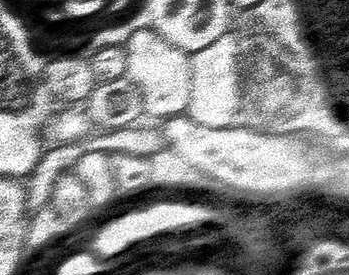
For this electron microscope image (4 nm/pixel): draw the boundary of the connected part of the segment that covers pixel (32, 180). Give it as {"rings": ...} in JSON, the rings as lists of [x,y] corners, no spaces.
{"rings":[[[138,124],[131,128],[97,132],[75,143],[50,145],[27,179],[27,200],[29,201],[30,211],[41,212],[52,207],[55,184],[59,184],[59,180],[63,180],[63,176],[74,173],[79,160],[83,160],[83,156],[87,156],[87,152],[103,152],[104,154],[118,154],[119,156],[151,156],[166,149],[167,139],[164,133],[158,127],[156,130],[153,126],[145,125]]]}

